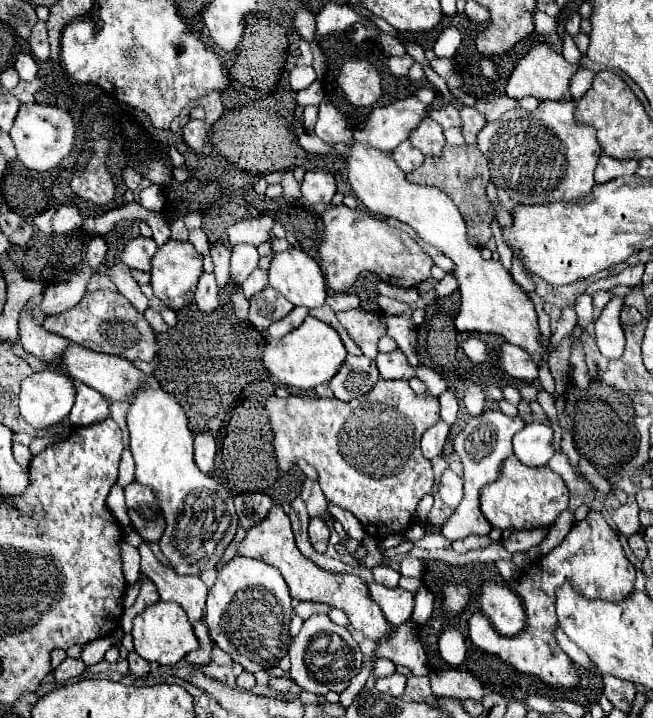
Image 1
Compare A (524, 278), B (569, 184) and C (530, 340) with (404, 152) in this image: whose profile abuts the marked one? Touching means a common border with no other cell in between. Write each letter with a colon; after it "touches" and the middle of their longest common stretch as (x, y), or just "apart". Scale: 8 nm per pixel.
A: apart
B: apart
C: touches (396, 164)

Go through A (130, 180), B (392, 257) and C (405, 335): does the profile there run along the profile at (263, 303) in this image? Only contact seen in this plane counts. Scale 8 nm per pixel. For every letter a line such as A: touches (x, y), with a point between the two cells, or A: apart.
A: apart
B: apart
C: apart

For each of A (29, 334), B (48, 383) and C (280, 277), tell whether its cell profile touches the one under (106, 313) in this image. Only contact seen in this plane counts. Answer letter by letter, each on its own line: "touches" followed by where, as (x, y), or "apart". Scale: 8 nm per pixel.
A: touches (54, 332)
B: apart
C: apart

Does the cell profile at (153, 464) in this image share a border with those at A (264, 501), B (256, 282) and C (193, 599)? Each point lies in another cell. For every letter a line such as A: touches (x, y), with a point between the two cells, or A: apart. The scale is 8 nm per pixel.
A: touches (235, 509)
B: apart
C: touches (183, 574)

